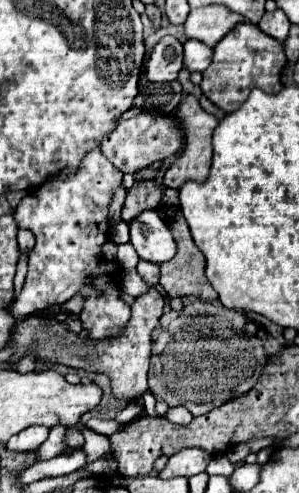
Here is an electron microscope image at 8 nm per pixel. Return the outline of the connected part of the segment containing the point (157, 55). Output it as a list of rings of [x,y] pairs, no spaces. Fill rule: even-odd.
[[[167,35],[153,47],[145,75],[149,81],[165,83],[175,81],[181,69],[183,69],[183,43]]]

